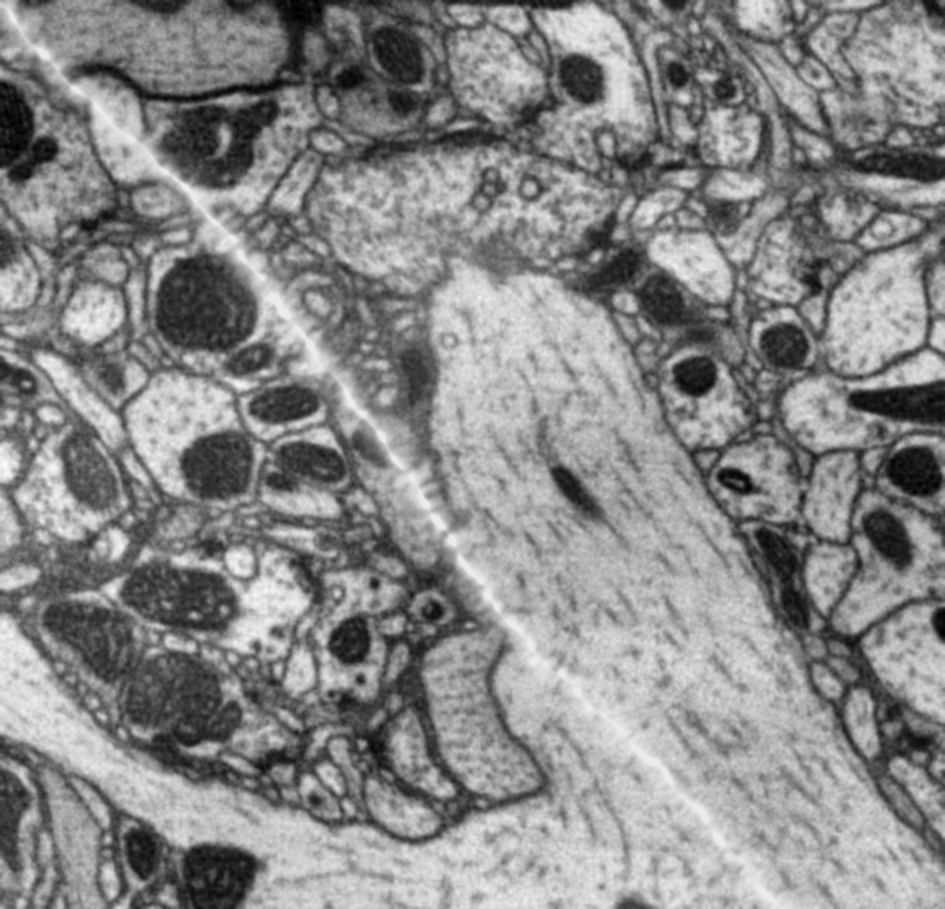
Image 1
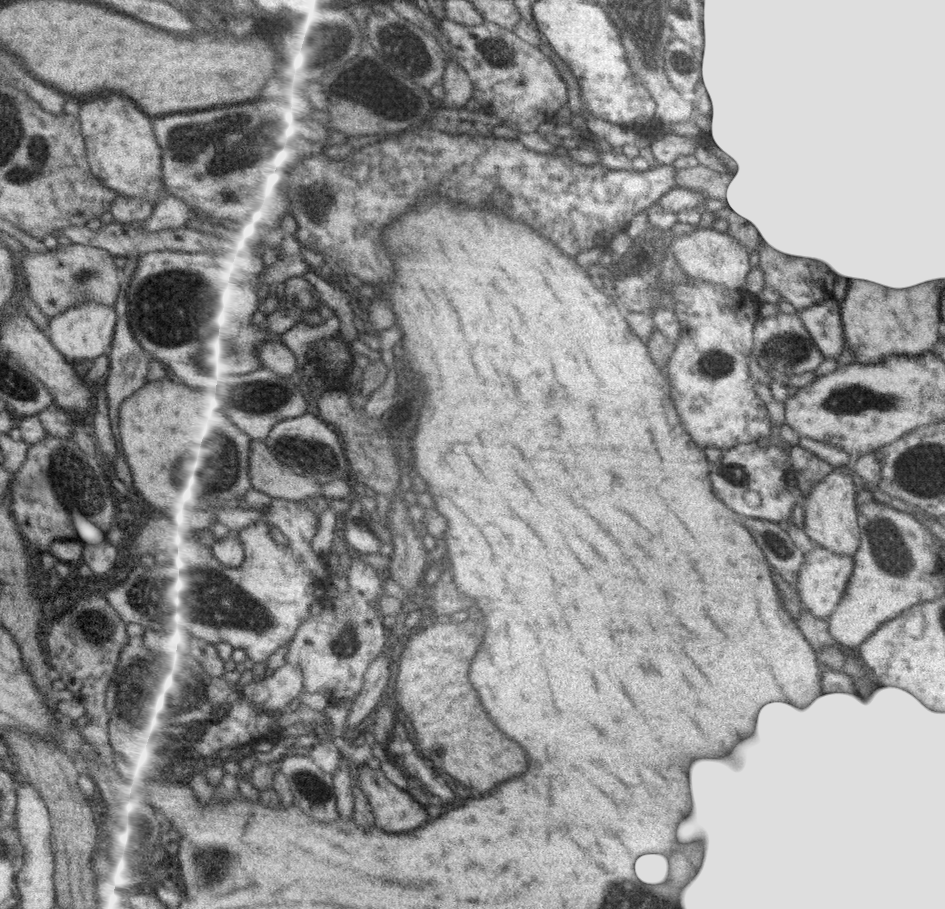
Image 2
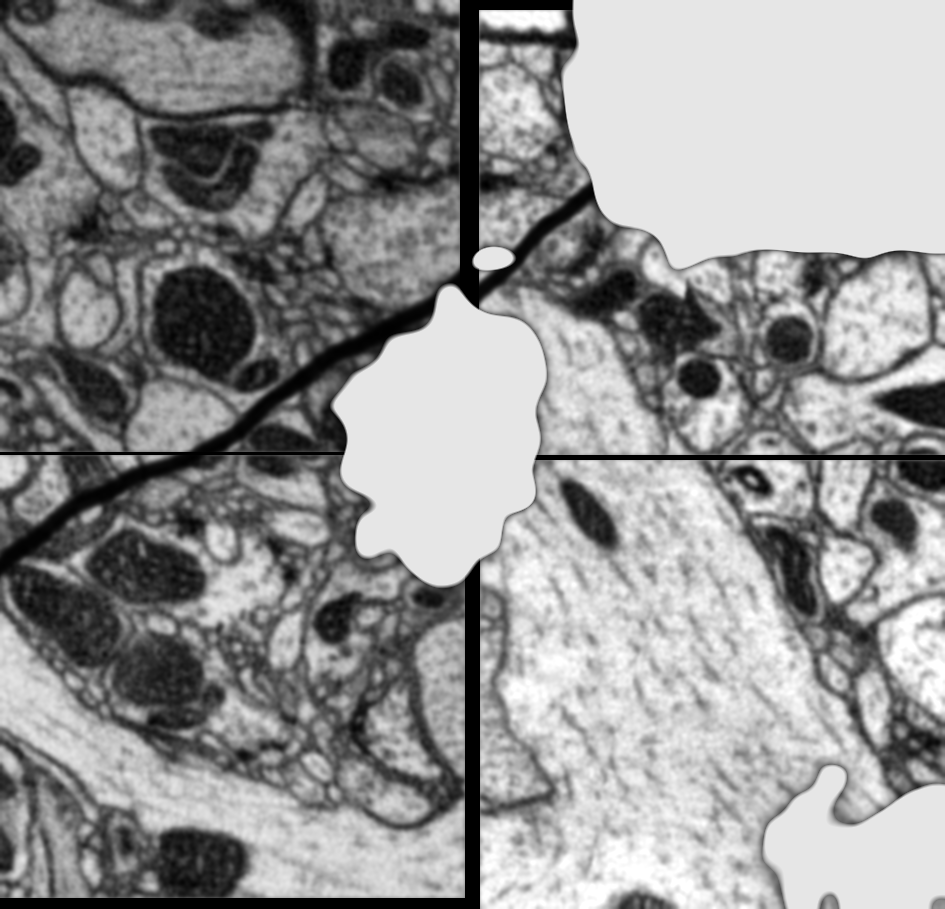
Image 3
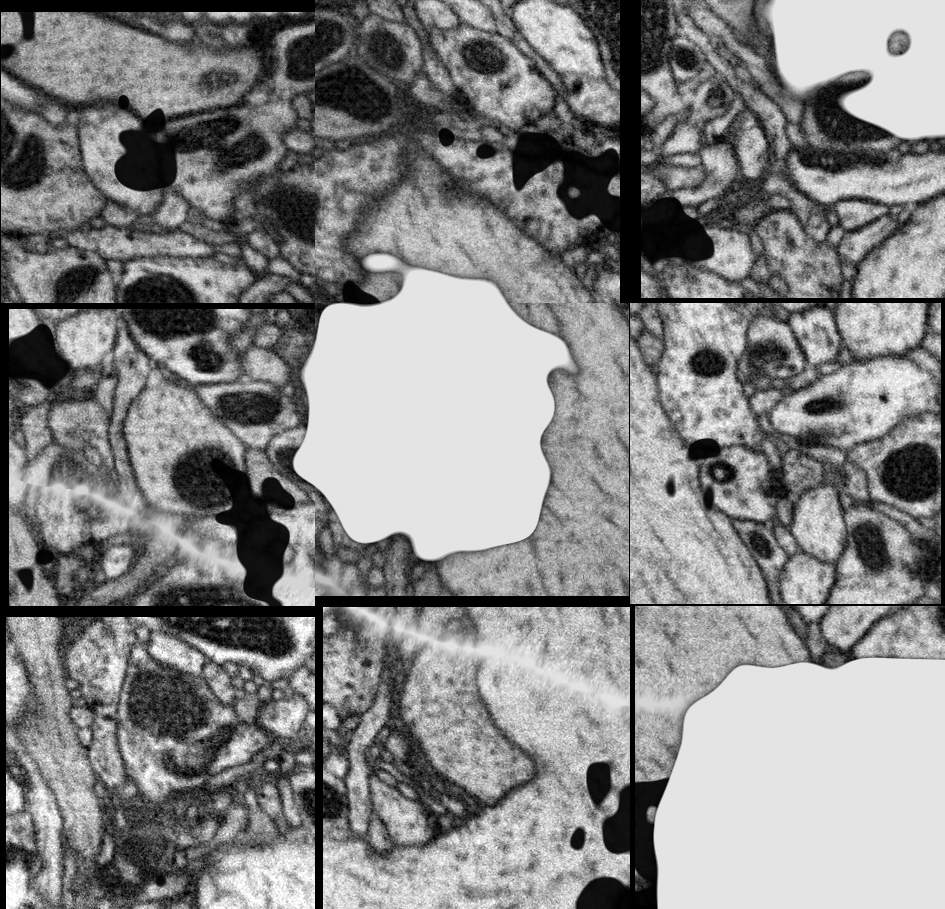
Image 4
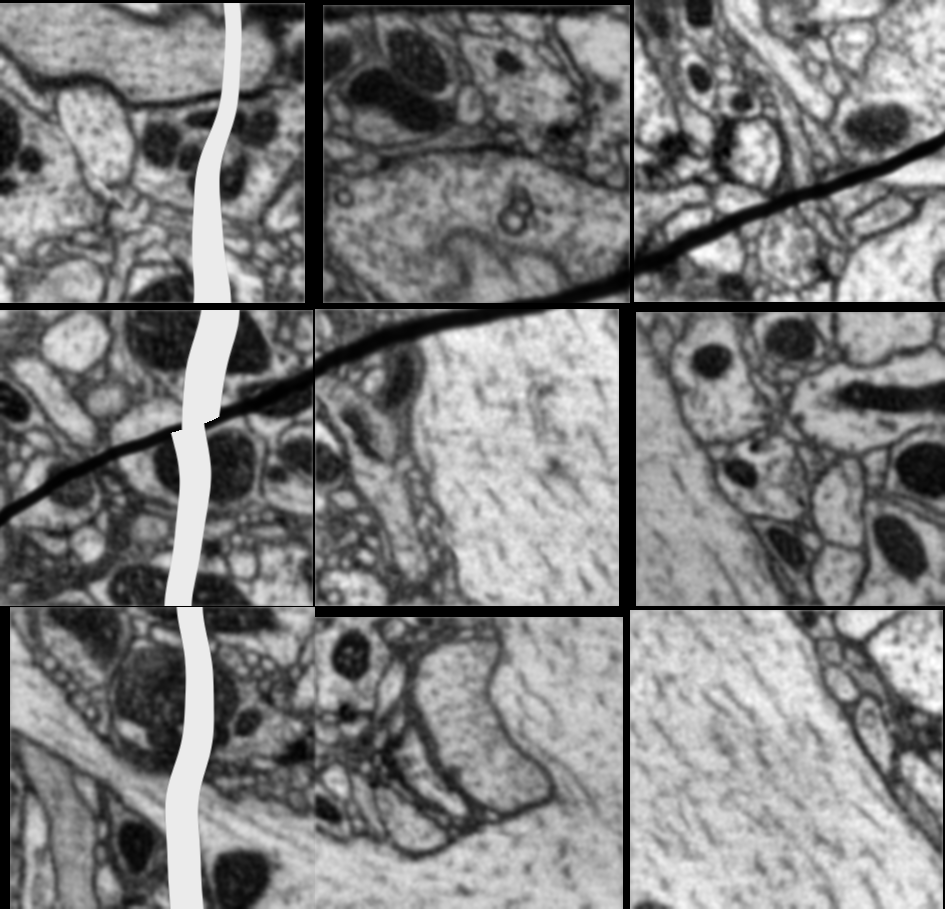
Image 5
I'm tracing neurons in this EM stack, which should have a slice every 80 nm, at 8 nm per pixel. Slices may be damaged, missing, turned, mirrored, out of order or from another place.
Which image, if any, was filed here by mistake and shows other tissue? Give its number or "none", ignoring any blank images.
none

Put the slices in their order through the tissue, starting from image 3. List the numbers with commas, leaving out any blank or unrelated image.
3, 1, 5, 2, 4

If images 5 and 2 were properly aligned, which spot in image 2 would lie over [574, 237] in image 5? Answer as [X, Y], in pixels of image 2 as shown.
[548, 215]

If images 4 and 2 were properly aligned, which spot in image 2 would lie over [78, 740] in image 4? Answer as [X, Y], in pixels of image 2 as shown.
[65, 733]

